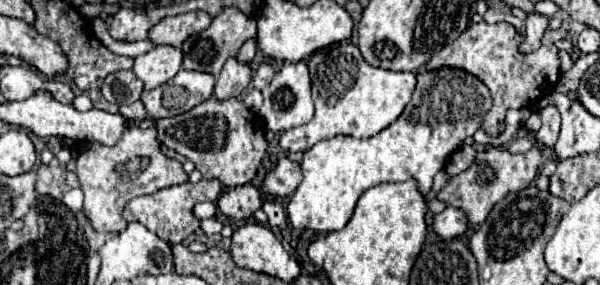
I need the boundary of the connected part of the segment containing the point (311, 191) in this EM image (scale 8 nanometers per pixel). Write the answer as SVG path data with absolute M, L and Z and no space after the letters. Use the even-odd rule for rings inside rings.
M442 69L442 71L418 73L416 79L418 79L418 85L412 95L412 101L406 105L406 111L392 125L382 129L378 135L368 139L334 137L334 139L316 143L312 149L304 153L304 159L300 165L304 179L286 207L288 223L292 229L312 229L316 233L332 233L342 229L348 223L348 217L352 217L358 197L366 189L376 187L380 183L414 179L422 195L430 193L432 179L438 171L444 169L446 159L462 145L466 137L472 137L480 129L480 123L492 105L492 97L488 87L482 81L474 79L472 75L466 75L466 71Z

